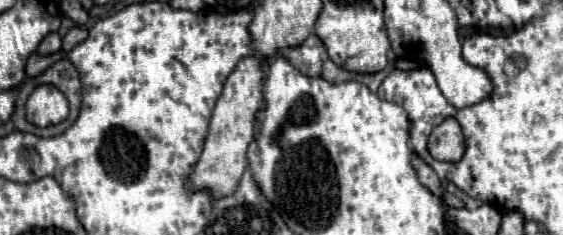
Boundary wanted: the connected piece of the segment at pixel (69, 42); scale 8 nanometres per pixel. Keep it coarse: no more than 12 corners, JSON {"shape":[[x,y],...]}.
{"shape":[[73,27],[63,37],[63,51],[73,49],[89,31],[85,27]]}

